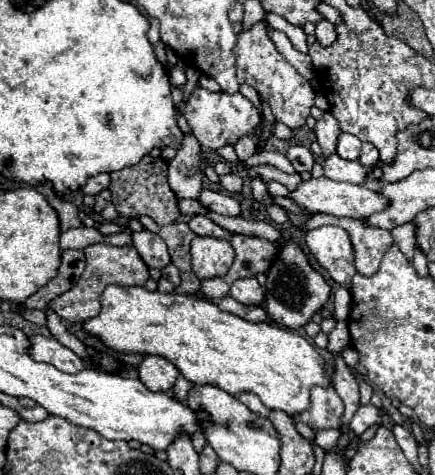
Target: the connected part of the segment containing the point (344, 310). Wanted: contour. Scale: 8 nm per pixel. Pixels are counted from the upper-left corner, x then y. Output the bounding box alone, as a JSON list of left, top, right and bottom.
[334,286,352,320]

